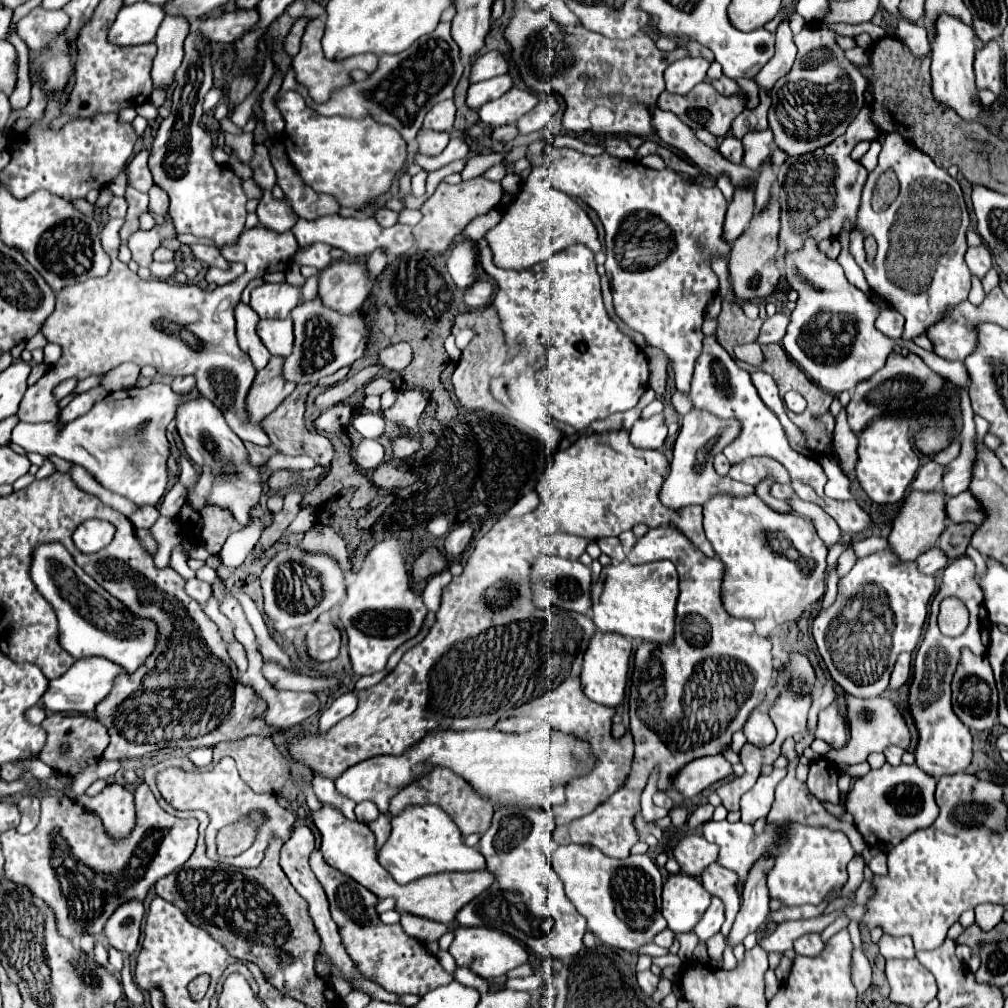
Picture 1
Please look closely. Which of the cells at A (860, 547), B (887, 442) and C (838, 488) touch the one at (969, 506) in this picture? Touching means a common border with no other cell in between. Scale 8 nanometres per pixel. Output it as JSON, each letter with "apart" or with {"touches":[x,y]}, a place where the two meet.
{"A":"apart","B":"apart","C":"apart"}

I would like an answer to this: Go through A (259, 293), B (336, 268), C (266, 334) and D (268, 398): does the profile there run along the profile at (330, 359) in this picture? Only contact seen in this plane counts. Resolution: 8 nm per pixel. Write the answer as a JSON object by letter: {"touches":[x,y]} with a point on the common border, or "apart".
{"A":{"touches":[294,307]},"B":{"touches":[335,308]},"C":{"touches":[293,337]},"D":{"touches":[283,376]}}

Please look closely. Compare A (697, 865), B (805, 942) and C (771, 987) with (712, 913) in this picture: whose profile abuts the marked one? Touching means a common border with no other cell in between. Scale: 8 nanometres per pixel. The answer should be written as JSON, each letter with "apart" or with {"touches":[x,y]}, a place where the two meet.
{"A":"apart","B":"apart","C":"apart"}

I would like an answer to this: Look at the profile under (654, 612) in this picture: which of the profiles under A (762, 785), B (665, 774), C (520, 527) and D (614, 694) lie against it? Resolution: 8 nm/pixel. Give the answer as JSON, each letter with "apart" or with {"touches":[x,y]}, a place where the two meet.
{"A":"apart","B":{"touches":[653,561]},"C":{"touches":[594,622]},"D":{"touches":[617,633]}}

